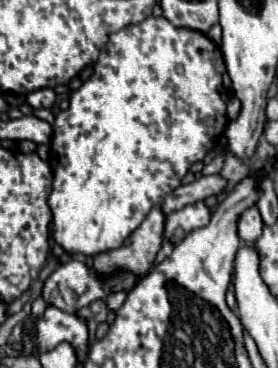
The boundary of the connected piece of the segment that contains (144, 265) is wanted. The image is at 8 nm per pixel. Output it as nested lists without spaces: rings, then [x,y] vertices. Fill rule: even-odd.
[[[155,206],[141,222],[141,226],[135,232],[131,232],[129,238],[119,248],[97,254],[93,258],[93,268],[99,274],[107,274],[121,268],[145,276],[153,268],[155,256],[161,250],[163,234],[165,214],[159,206]]]

